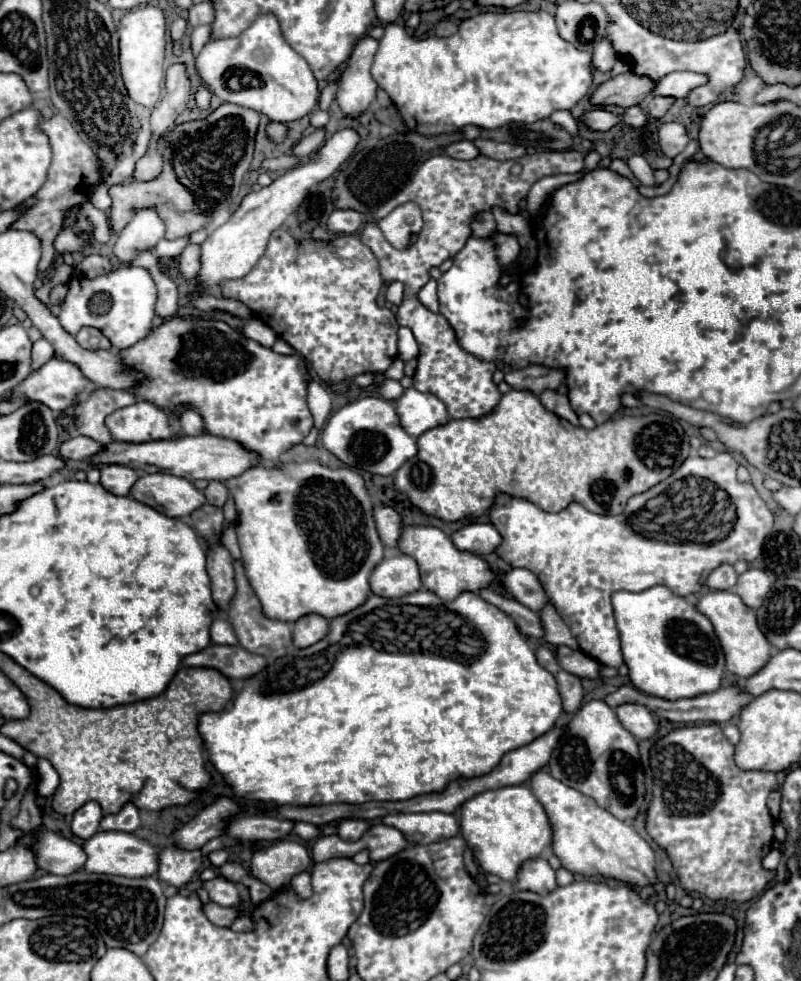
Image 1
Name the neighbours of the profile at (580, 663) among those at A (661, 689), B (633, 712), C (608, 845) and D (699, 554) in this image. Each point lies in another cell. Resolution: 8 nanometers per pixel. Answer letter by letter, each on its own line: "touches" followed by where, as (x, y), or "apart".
A: apart
B: apart
C: apart
D: touches (591, 656)

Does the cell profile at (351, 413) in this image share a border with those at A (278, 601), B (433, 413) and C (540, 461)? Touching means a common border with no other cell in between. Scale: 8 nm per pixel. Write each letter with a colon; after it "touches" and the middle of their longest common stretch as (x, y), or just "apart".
A: touches (352, 468)
B: touches (400, 422)
C: touches (409, 459)

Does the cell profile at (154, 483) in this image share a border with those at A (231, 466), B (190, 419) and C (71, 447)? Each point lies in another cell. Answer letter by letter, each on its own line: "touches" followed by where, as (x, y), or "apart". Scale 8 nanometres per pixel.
A: touches (168, 473)
B: apart
C: apart

